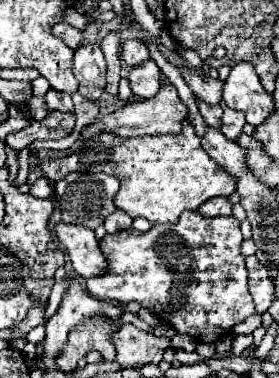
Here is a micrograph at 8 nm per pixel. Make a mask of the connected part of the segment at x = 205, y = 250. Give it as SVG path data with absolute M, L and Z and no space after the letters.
M184 211L180 215L180 221L174 223L174 225L154 225L150 231L146 233L140 233L136 229L126 229L126 231L118 231L114 235L106 235L102 241L100 241L100 249L108 261L108 269L104 275L100 277L90 277L90 279L84 279L86 283L86 291L98 299L104 299L104 301L120 301L120 303L128 303L128 301L138 301L142 307L150 309L154 313L154 317L170 323L178 333L186 333L190 337L194 337L196 341L200 343L214 343L218 337L222 335L228 335L230 329L244 321L248 315L254 315L256 309L254 309L254 301L250 297L250 291L248 291L248 271L244 267L244 257L240 255L240 243L242 243L242 233L240 233L240 223L234 219L234 217L204 217L200 215L198 211Z

